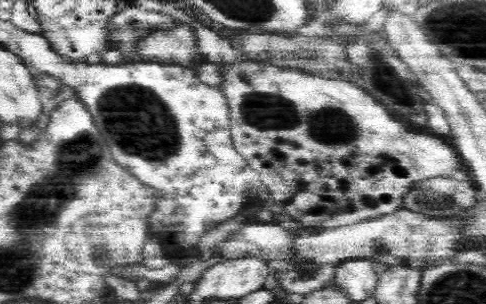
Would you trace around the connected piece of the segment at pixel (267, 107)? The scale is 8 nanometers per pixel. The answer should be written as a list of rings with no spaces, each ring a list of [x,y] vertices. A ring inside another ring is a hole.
[[[246,56],[237,62],[217,65],[223,77],[217,90],[229,109],[230,133],[236,152],[255,174],[262,176],[282,212],[307,226],[339,228],[391,214],[400,208],[403,196],[415,182],[464,168],[451,144],[435,134],[407,130],[353,82],[320,78]]]

